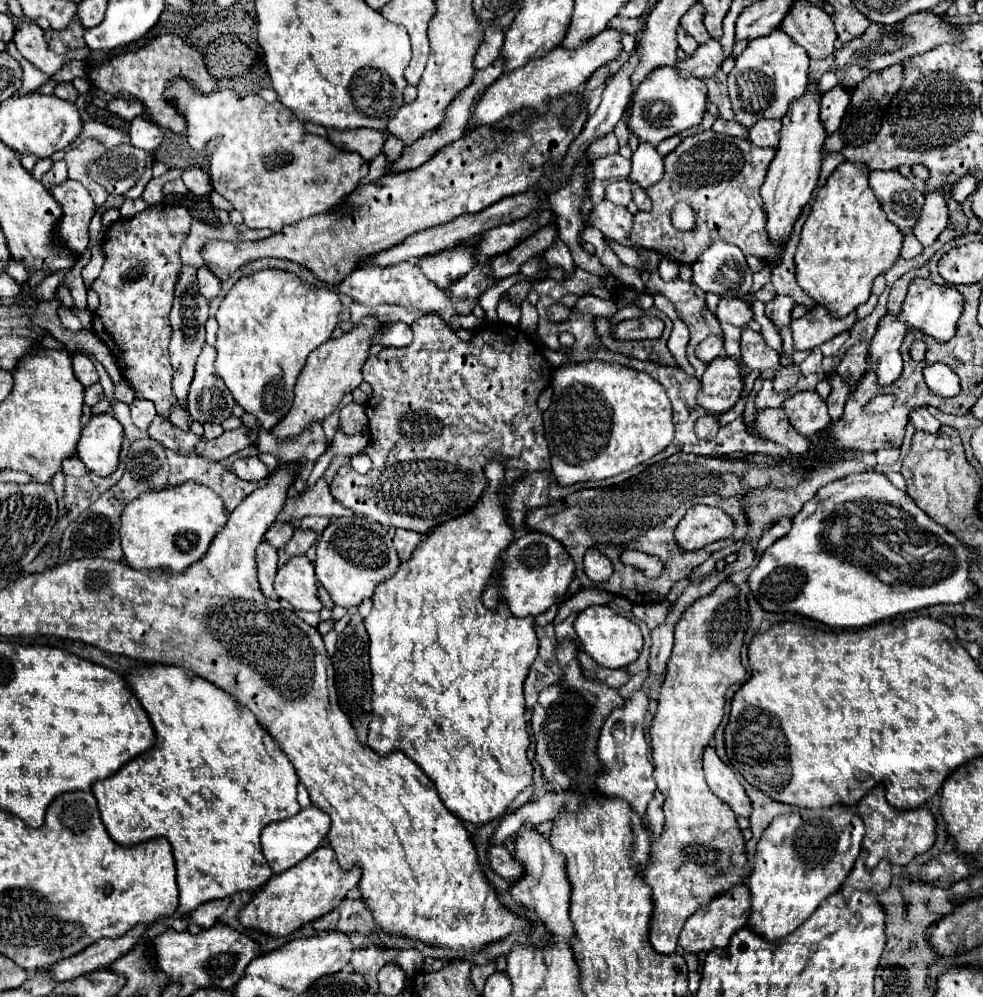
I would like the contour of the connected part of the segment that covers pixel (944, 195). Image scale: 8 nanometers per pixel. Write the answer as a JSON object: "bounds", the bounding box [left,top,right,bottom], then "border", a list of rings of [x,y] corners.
{"bounds":[913,185,953,247],"border":[[[945,185],[933,193],[925,195],[925,205],[921,211],[921,219],[913,227],[913,235],[923,243],[923,247],[929,247],[939,233],[947,227],[949,221],[949,207],[947,201],[953,197],[953,185]]]}

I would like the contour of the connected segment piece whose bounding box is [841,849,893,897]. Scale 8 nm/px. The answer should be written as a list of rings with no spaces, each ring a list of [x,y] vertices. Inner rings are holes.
[[[863,849],[853,871],[849,873],[849,879],[845,879],[843,887],[841,887],[841,893],[845,897],[849,897],[853,891],[865,891],[865,889],[871,889],[875,893],[881,893],[885,891],[889,885],[891,885],[891,863],[889,861],[881,861],[875,869],[867,869],[865,867],[865,859],[867,859],[867,851]]]

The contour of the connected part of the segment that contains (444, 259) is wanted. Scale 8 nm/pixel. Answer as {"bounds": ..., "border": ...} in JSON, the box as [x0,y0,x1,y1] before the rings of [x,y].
{"bounds":[417,245,477,291],"border":[[[475,245],[455,247],[449,251],[425,255],[419,259],[417,265],[429,281],[437,283],[437,287],[447,291],[455,279],[469,273],[469,269],[475,265],[475,253],[477,253]]]}

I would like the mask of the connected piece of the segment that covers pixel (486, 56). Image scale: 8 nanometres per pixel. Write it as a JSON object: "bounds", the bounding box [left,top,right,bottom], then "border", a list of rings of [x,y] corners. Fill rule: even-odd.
{"bounds":[473,27,503,69],"border":[[[501,27],[485,29],[483,43],[479,45],[479,49],[475,53],[475,61],[473,61],[475,69],[483,69],[493,59],[497,59],[497,53],[501,53],[501,47],[503,47],[503,29]]]}

